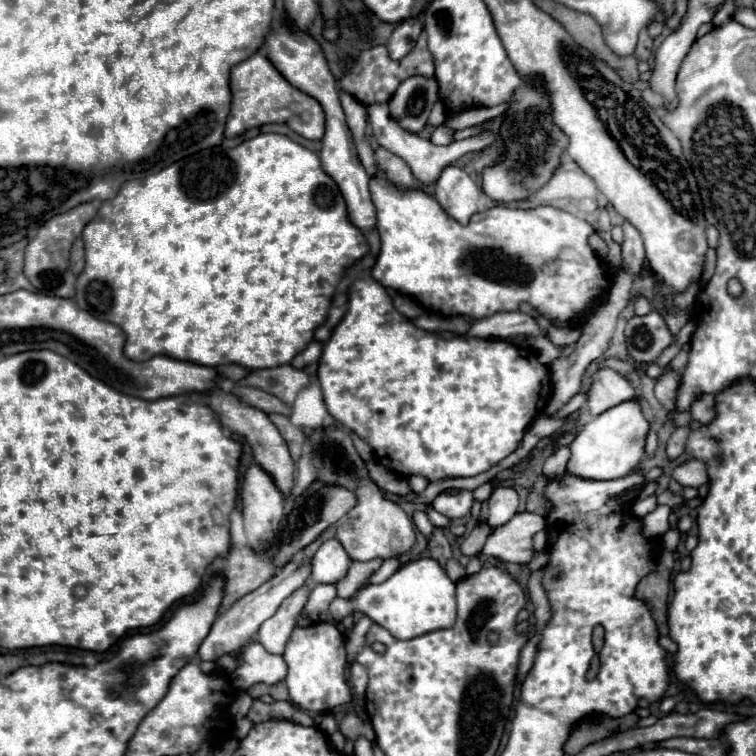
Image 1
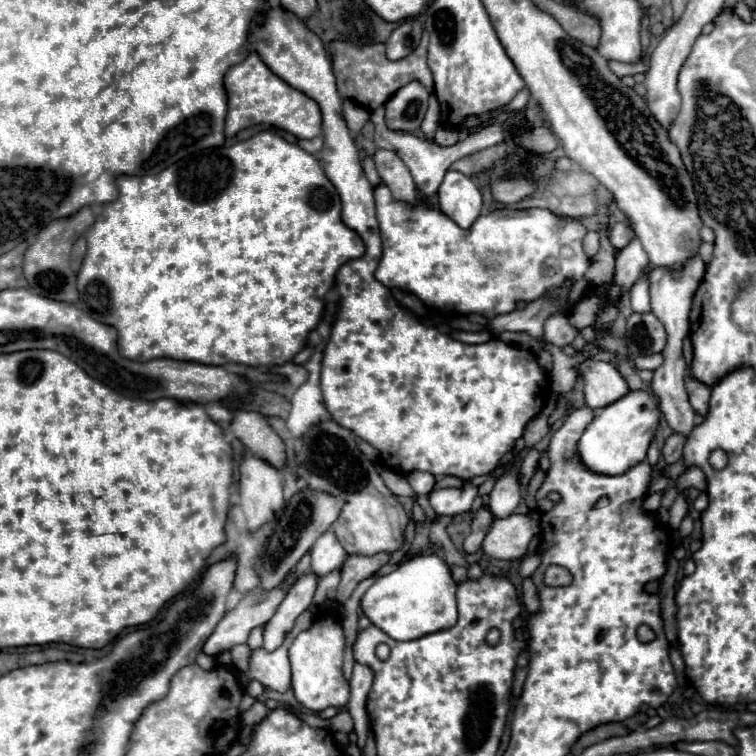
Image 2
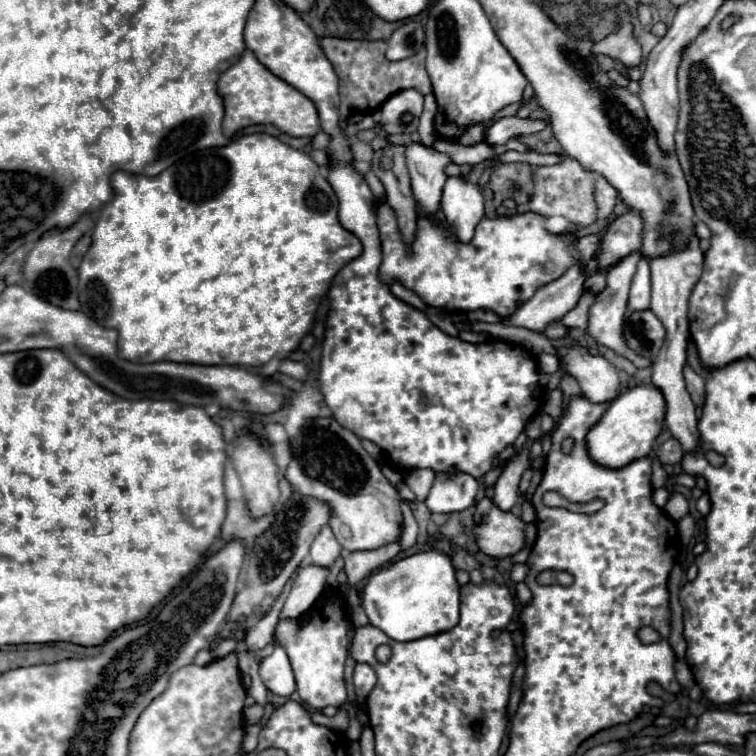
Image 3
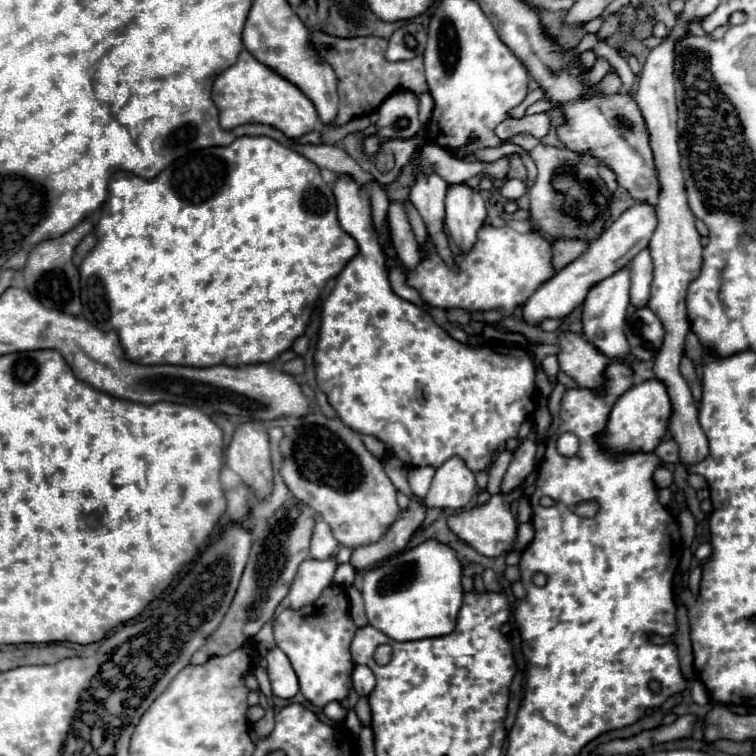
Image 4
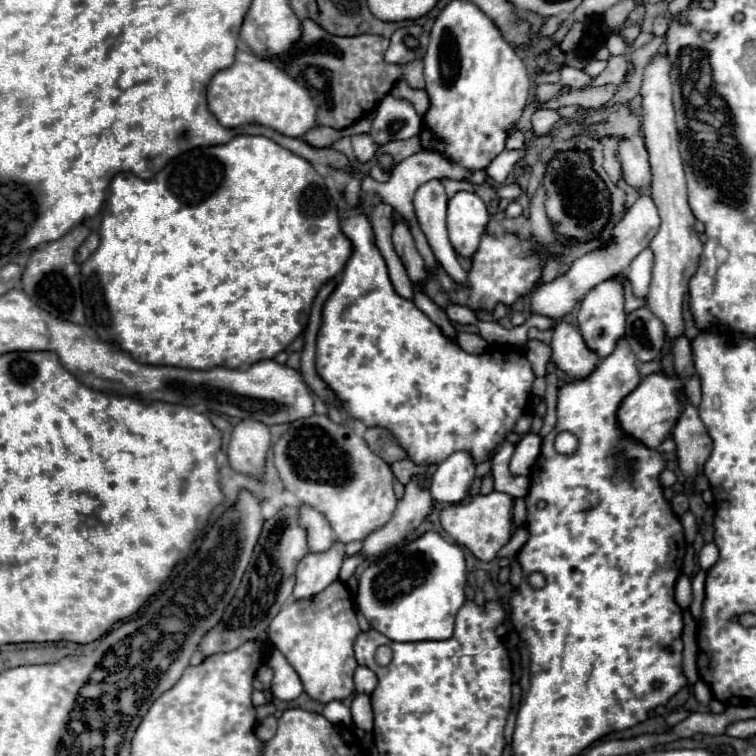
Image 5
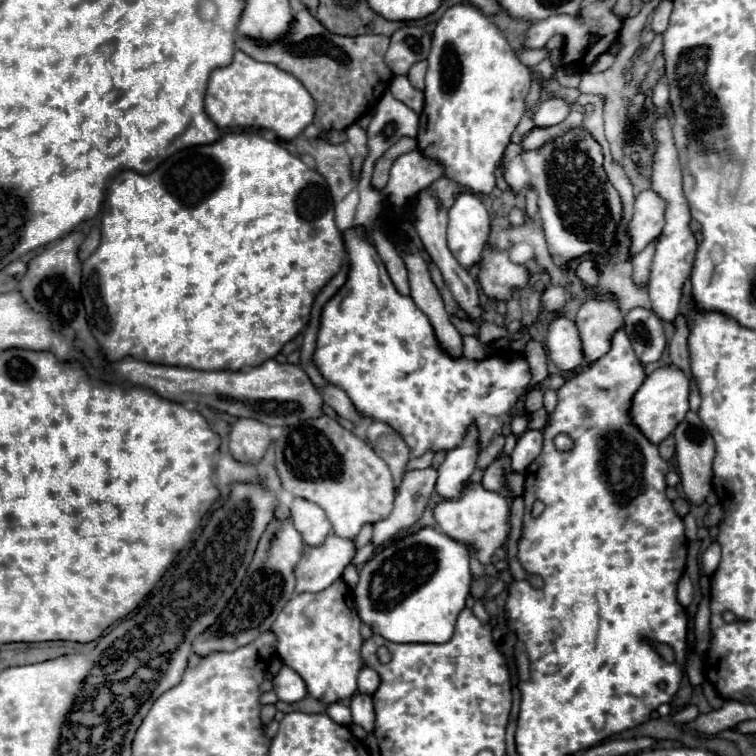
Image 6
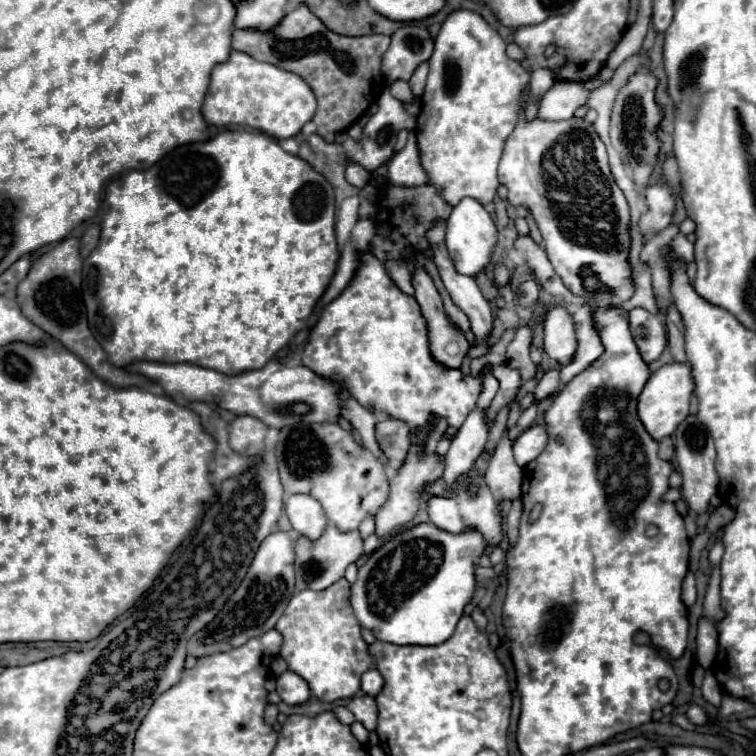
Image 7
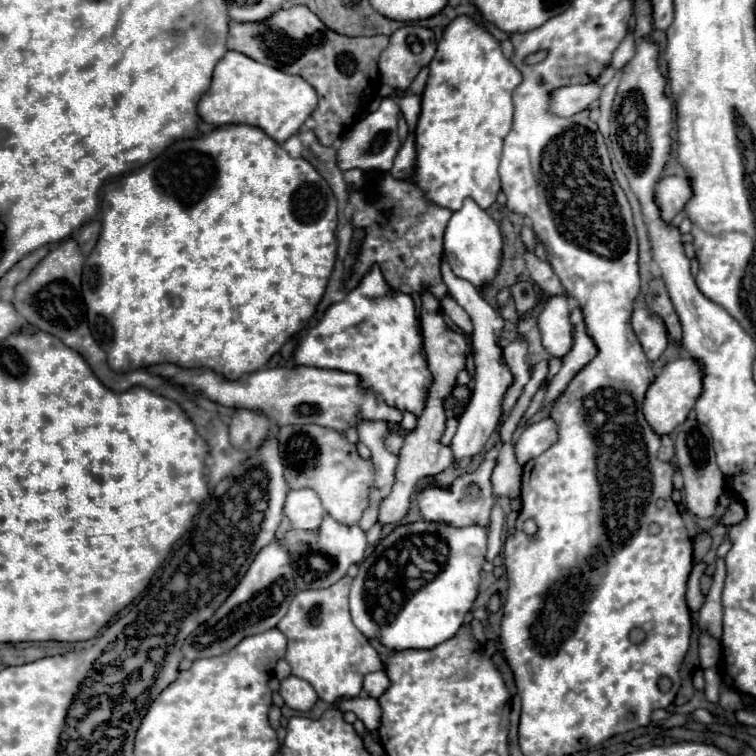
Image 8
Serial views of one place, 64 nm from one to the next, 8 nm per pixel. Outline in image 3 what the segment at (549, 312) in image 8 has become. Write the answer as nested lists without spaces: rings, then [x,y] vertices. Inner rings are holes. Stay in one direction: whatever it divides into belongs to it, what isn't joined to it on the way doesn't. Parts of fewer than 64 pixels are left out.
[[[572,344],[570,352],[560,358],[560,368],[574,376],[582,394],[592,402],[614,400],[622,390],[620,372],[604,356],[594,356],[582,344]]]

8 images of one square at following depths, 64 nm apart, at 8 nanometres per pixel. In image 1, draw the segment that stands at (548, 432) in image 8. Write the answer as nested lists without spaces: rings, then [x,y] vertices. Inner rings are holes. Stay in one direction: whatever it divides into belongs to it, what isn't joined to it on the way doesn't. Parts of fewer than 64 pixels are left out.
[[[496,486],[490,500],[490,514],[488,514],[488,524],[490,528],[496,528],[500,524],[506,524],[514,512],[516,512],[516,506],[518,506],[518,494],[512,486]]]

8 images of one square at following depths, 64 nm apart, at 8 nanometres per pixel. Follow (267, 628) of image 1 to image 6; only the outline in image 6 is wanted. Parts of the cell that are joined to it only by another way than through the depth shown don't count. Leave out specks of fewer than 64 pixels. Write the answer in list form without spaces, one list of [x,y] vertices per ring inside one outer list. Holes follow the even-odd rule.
[[[334,532],[320,548],[306,546],[296,570],[296,592],[320,592],[342,578],[344,568],[356,554],[354,540],[344,540]]]

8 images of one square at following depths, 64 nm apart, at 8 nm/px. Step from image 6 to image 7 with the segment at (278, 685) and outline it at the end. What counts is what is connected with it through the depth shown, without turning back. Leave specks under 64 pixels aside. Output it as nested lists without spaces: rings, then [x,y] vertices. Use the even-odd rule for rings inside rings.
[[[290,670],[284,672],[284,674],[276,680],[276,684],[278,684],[276,690],[278,690],[280,698],[282,698],[286,704],[290,704],[290,706],[306,704],[306,702],[310,700],[310,696],[312,696],[308,682],[306,682],[304,678],[300,678],[298,674],[290,672]]]

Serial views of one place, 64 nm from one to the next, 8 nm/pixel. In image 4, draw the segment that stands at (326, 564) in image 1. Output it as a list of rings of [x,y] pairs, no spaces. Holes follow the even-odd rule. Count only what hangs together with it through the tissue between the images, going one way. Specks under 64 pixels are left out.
[[[316,520],[316,528],[310,540],[310,556],[322,560],[336,554],[336,548],[338,548],[338,542],[332,536],[332,530],[328,528],[328,524],[324,524],[324,520]]]

